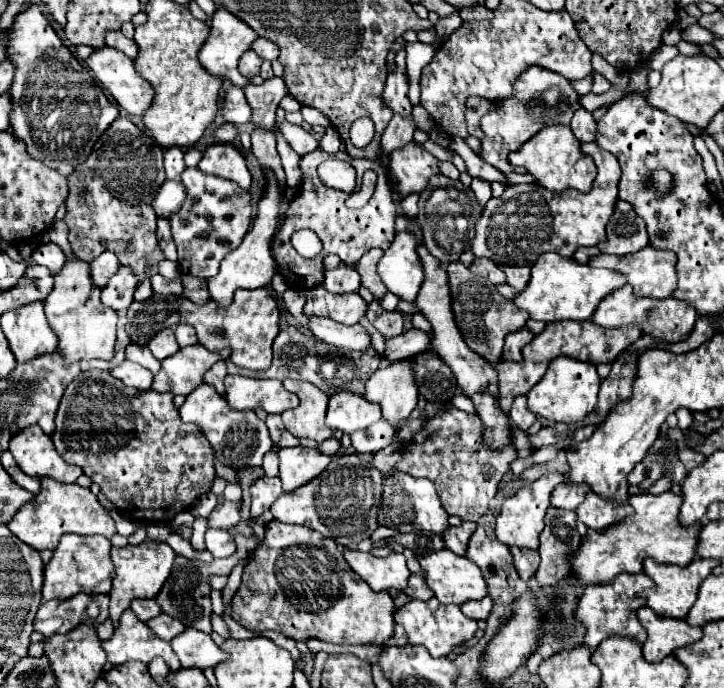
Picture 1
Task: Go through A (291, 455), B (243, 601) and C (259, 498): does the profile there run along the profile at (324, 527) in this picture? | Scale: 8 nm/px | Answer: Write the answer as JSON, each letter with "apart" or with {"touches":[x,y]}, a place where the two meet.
{"A":{"touches":[310,480]},"B":{"touches":[311,528]},"C":{"touches":[274,500]}}

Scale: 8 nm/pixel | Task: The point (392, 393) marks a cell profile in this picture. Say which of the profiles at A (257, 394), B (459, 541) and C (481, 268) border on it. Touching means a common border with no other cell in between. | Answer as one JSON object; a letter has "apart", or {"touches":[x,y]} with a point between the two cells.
{"A":"apart","B":"apart","C":"apart"}

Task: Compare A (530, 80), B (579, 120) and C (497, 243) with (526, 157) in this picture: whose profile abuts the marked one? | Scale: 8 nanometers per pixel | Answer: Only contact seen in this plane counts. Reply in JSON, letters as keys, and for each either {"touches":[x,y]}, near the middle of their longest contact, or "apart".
{"A":{"touches":[539,131]},"B":{"touches":[574,134]},"C":{"touches":[572,190]}}

